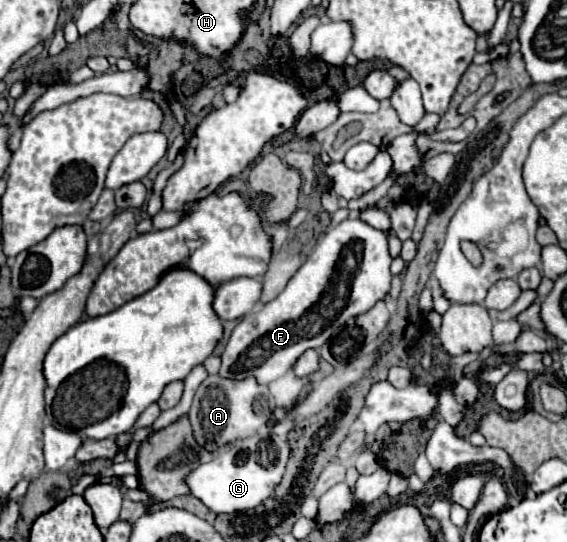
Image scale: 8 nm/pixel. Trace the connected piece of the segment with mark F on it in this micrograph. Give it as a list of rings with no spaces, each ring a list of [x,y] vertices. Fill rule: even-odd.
[[[346,218],[338,226],[330,228],[322,240],[316,244],[314,252],[306,258],[302,268],[292,276],[288,286],[270,302],[254,310],[252,314],[244,316],[238,326],[234,328],[226,350],[222,352],[222,364],[218,370],[220,378],[230,380],[244,380],[248,376],[254,376],[258,384],[270,384],[272,380],[284,376],[290,372],[296,364],[296,358],[300,358],[308,348],[320,348],[334,330],[344,326],[348,318],[360,316],[368,312],[378,300],[384,300],[384,296],[390,290],[390,264],[392,256],[388,254],[388,236],[386,232],[372,228],[360,218]]]

